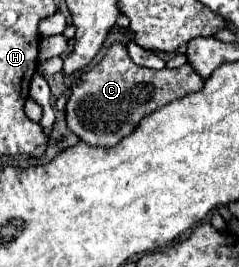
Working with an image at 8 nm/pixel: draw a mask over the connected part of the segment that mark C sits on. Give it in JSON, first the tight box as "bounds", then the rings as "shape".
{"bounds":[66,43,204,147],"shape":[[[112,43],[102,57],[102,61],[90,71],[82,73],[80,79],[72,85],[72,95],[66,103],[66,121],[68,129],[78,135],[88,145],[112,147],[122,137],[130,135],[142,117],[168,105],[174,99],[180,99],[188,93],[196,93],[204,87],[204,79],[190,67],[190,63],[178,69],[148,69],[136,65],[126,45]]]}

